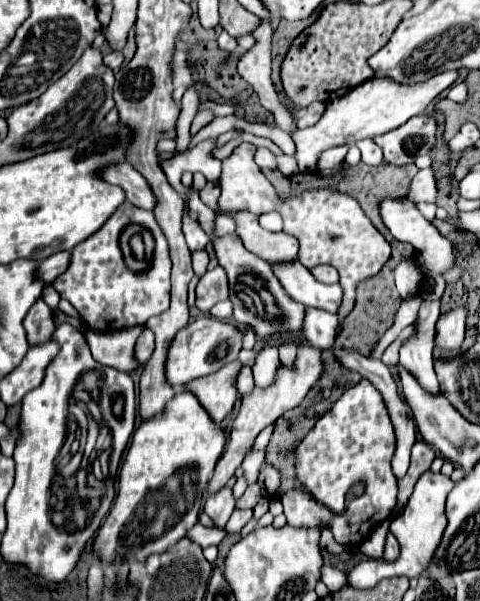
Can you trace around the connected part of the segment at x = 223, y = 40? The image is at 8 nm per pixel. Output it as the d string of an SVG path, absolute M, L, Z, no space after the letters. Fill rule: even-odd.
M225 30L221 32L221 34L217 39L217 42L218 42L219 48L222 51L225 51L228 53L232 53L237 46L236 39L230 36Z

